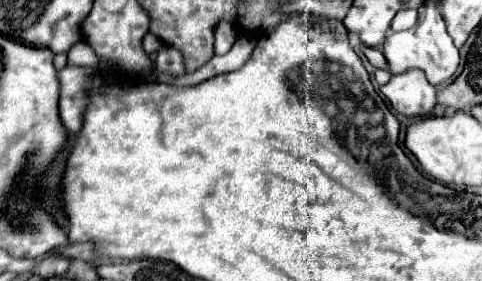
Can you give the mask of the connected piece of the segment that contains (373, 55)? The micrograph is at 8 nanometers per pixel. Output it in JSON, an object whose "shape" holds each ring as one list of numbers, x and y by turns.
{"shape":[[363,48,363,54,367,56,367,60,375,68,387,68,387,62,385,62,385,56,383,56,381,50,377,50,377,48]]}

